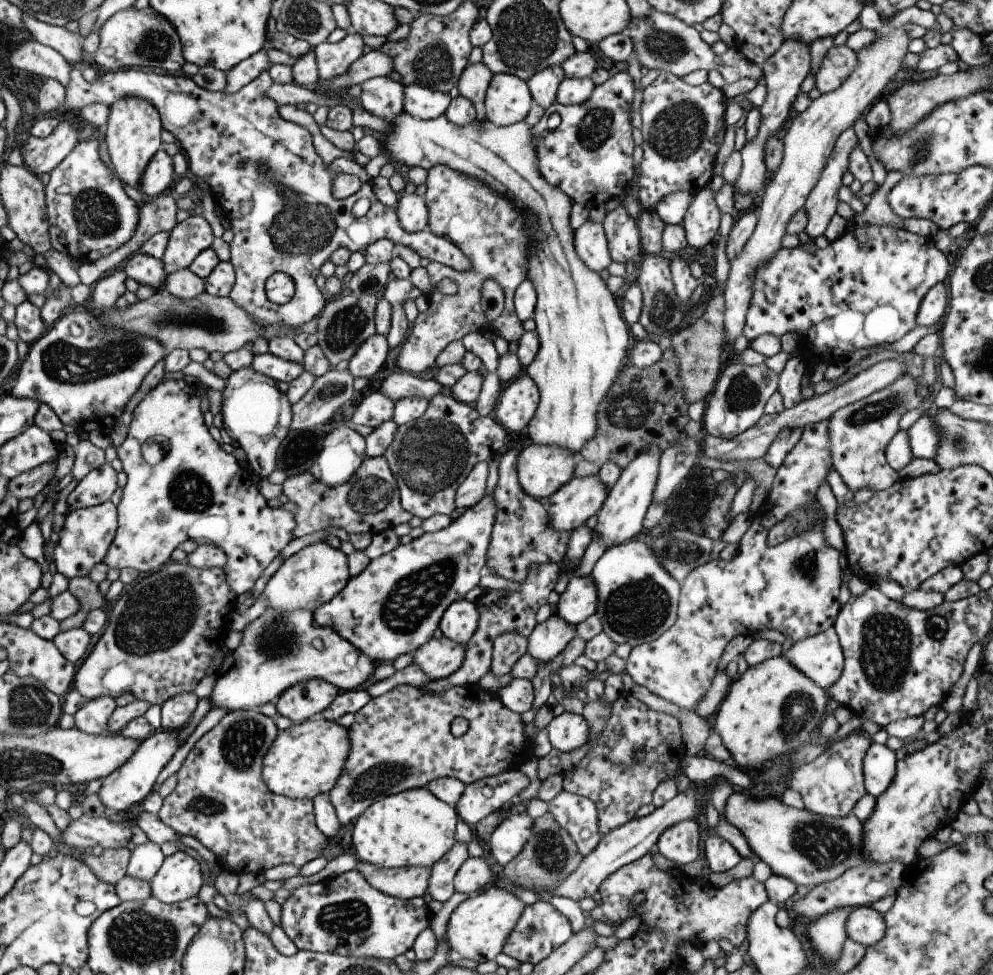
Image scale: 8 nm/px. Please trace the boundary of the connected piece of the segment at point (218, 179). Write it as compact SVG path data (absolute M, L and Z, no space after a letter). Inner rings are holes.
M75 66L73 69L70 70L68 75L68 82L67 86L64 87L64 98L63 104L59 106L56 111L60 114L60 117L68 116L71 114L76 114L83 106L89 106L89 104L105 104L105 106L111 106L111 104L115 104L115 102L119 102L119 98L141 98L141 100L147 100L149 104L155 110L157 110L157 114L159 114L160 118L160 126L161 129L171 133L175 137L175 143L179 147L181 153L186 158L188 173L189 175L194 178L199 178L199 180L203 180L203 182L207 182L207 186L210 189L210 195L213 197L214 205L219 206L222 211L222 217L225 218L229 222L229 229L233 233L233 240L229 243L230 247L230 258L229 263L231 264L233 271L234 271L234 284L233 288L229 292L228 298L231 300L237 308L243 310L245 314L249 314L259 326L287 326L287 328L291 328L291 330L295 330L295 328L299 328L299 326L303 326L305 322L309 322L319 315L319 312L323 309L323 306L326 304L326 300L321 296L321 293L315 286L315 277L318 276L319 269L329 259L329 256L339 248L347 248L350 253L355 251L363 251L367 246L370 246L373 242L380 240L380 239L388 239L391 240L393 244L403 244L405 248L410 248L419 255L419 258L427 258L430 262L433 261L434 263L440 263L444 266L449 266L449 268L453 268L453 270L457 270L458 272L465 272L467 268L469 268L469 260L463 256L463 252L458 250L449 240L442 238L441 236L437 236L437 234L433 234L429 228L423 228L423 230L419 230L419 232L406 232L403 228L399 225L396 211L394 208L390 208L387 206L383 206L381 204L373 190L372 190L372 179L367 176L367 173L364 170L364 166L360 166L357 164L356 160L351 160L349 158L341 157L335 158L330 164L323 164L321 158L317 155L315 150L312 146L311 134L309 134L308 130L305 130L302 126L297 126L293 122L286 122L283 118L279 117L278 114L278 106L270 100L266 96L267 88L272 84L271 78L267 71L261 72L257 78L253 81L249 82L246 86L239 88L237 92L233 92L232 94L227 94L227 92L208 92L207 90L203 90L203 88L199 88L191 77L184 77L182 74L180 75L168 75L167 73L162 74L159 71L150 71L150 70L141 70L135 68L129 69L120 69L117 71L99 71L96 79L92 82L85 82L83 80L82 75L82 66ZM335 174L351 174L355 175L359 181L361 182L361 187L355 194L351 194L348 198L344 200L333 200L333 196L331 196L331 183L333 180L333 176ZM359 198L367 198L369 200L371 206L369 206L369 210L365 216L361 216L361 218L354 218L351 215L351 207L353 206L356 200ZM275 272L281 272L282 274L287 274L291 280L293 280L294 294L293 298L289 300L286 304L282 306L278 306L277 304L273 304L267 300L265 296L265 292L263 292L263 286L265 280L269 278L271 274Z

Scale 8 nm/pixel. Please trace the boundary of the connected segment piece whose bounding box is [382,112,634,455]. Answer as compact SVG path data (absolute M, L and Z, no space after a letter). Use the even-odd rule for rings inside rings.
M401 112L391 122L391 132L384 136L384 154L393 162L405 164L407 168L423 168L427 171L435 164L443 164L449 170L465 174L468 178L475 178L483 182L493 192L505 196L517 210L521 210L525 225L533 234L535 244L531 254L527 256L527 278L533 282L536 293L533 322L539 340L537 354L533 361L523 369L528 378L533 380L538 389L538 404L533 418L523 432L531 444L539 446L557 446L578 455L580 450L593 438L597 430L596 414L599 402L610 391L611 384L625 367L631 343L634 341L628 330L629 326L620 314L618 299L609 293L606 284L601 282L599 273L591 272L577 258L573 250L573 230L569 226L569 214L572 203L561 190L549 186L541 178L539 170L535 168L535 148L529 126L523 120L509 126L494 126L491 122L473 120L463 124L461 128L451 124L444 114L433 120L417 120L409 114Z

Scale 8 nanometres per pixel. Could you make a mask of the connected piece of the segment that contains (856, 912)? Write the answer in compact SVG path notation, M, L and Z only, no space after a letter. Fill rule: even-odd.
M853 907L845 920L847 939L863 947L874 946L883 938L884 916L869 907Z

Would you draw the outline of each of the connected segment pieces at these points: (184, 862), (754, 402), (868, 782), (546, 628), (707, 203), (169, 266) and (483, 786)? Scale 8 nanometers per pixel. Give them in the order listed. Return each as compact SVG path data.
M175 852L164 858L150 885L150 895L159 902L174 904L196 897L203 885L199 863L185 854Z
M733 363L725 366L719 374L713 391L705 400L705 408L701 426L710 436L718 438L733 438L751 428L764 414L767 398L776 392L778 375L765 366L747 366Z
M880 738L871 743L862 761L865 793L879 797L893 781L897 758Z
M552 614L541 624L535 624L526 639L526 652L539 663L551 661L563 651L576 634L576 628Z
M708 186L693 195L680 224L686 244L694 249L700 249L708 243L713 243L718 234L721 216L713 195L714 193Z
M191 215L177 223L168 234L169 239L160 259L167 274L188 269L202 251L212 246L214 240L209 224L201 215Z
M517 768L465 785L454 805L456 816L465 824L475 826L481 818L514 800L527 786L527 776Z

